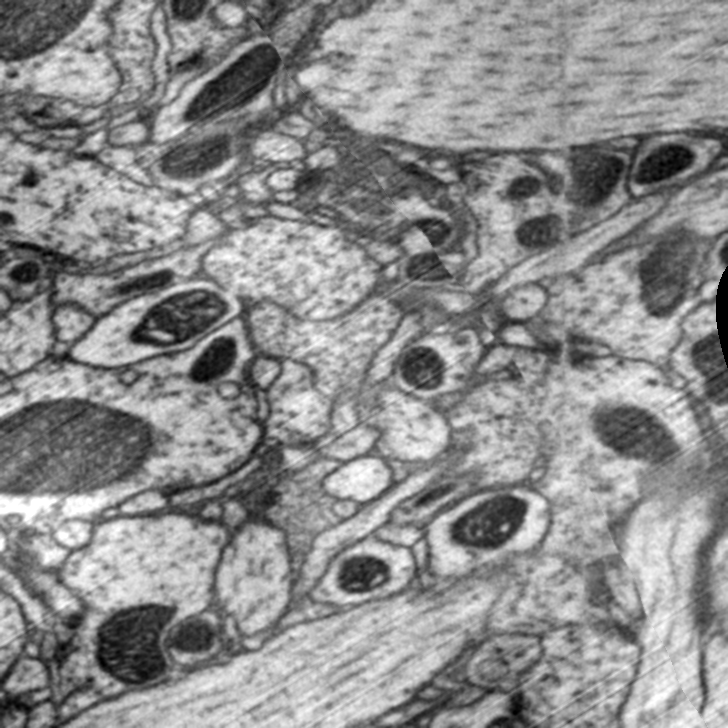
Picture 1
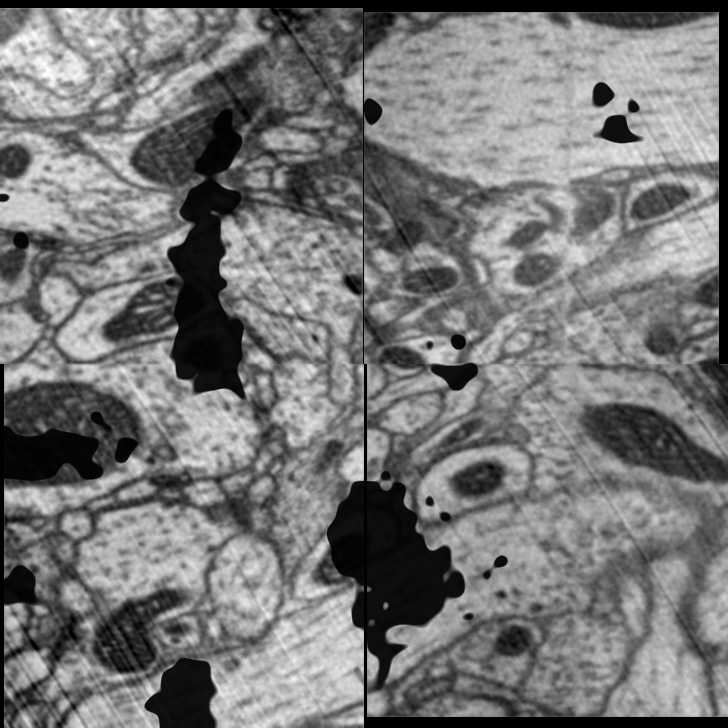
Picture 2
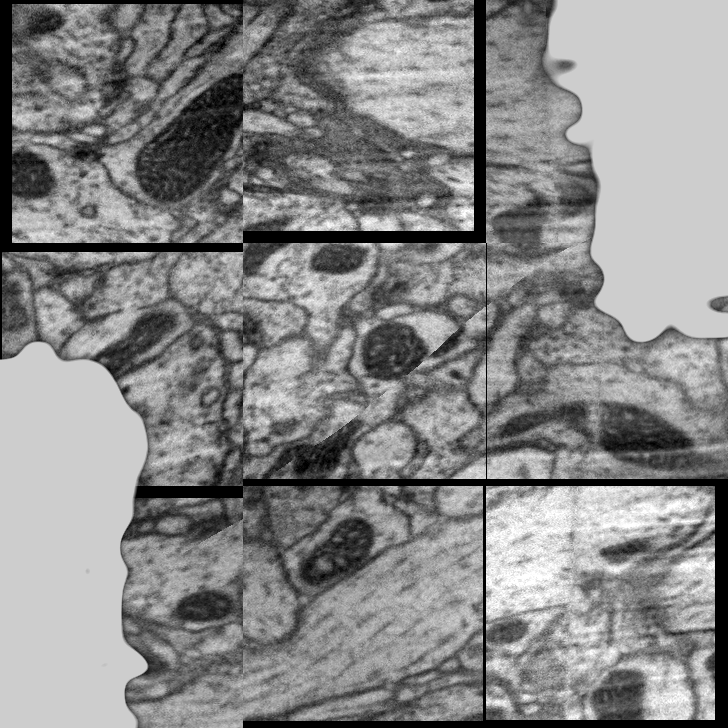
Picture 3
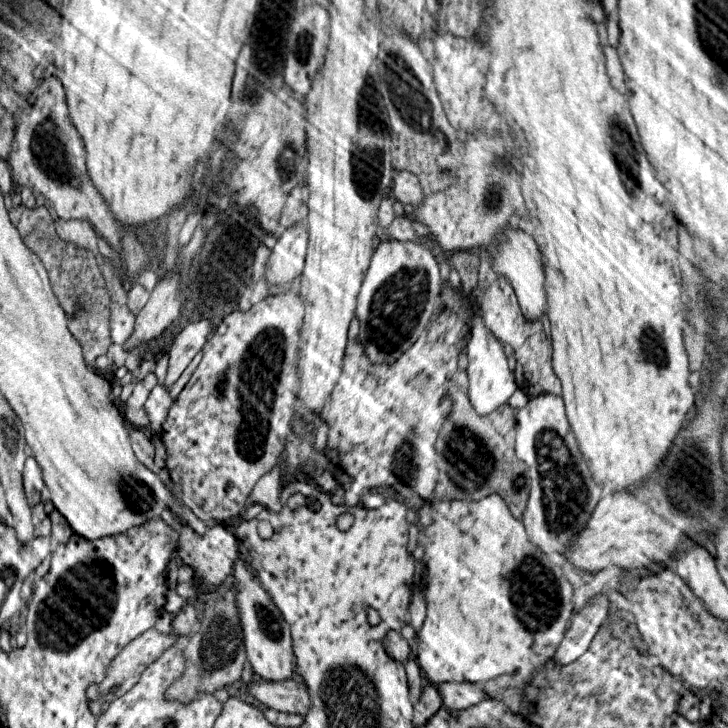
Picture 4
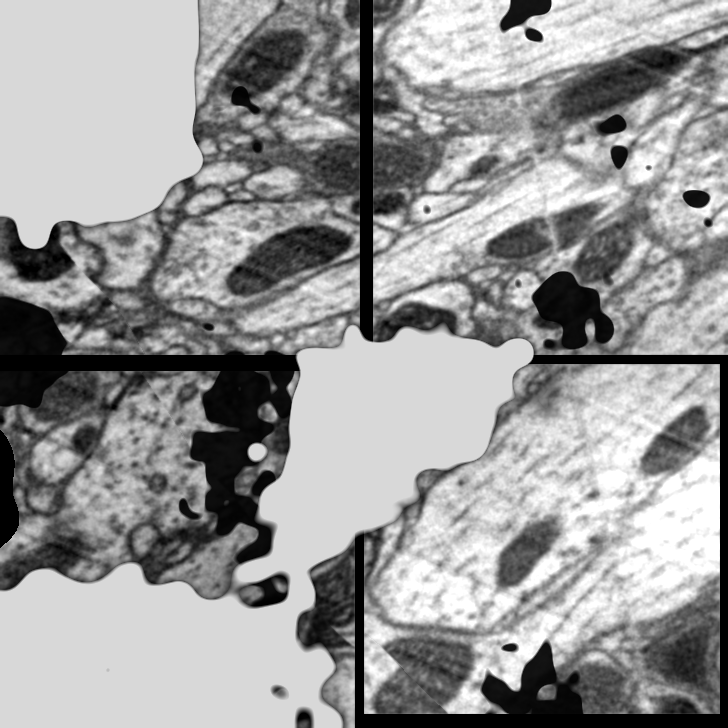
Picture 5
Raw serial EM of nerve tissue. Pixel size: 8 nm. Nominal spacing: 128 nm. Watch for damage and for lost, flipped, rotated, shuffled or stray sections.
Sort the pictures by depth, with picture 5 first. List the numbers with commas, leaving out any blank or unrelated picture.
5, 4, 3, 2, 1

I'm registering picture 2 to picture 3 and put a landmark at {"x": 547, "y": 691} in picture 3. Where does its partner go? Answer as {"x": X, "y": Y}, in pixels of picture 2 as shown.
{"x": 555, "y": 710}

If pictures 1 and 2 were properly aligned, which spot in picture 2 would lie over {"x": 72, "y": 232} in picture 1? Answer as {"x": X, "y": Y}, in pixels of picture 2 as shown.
{"x": 53, "y": 218}

